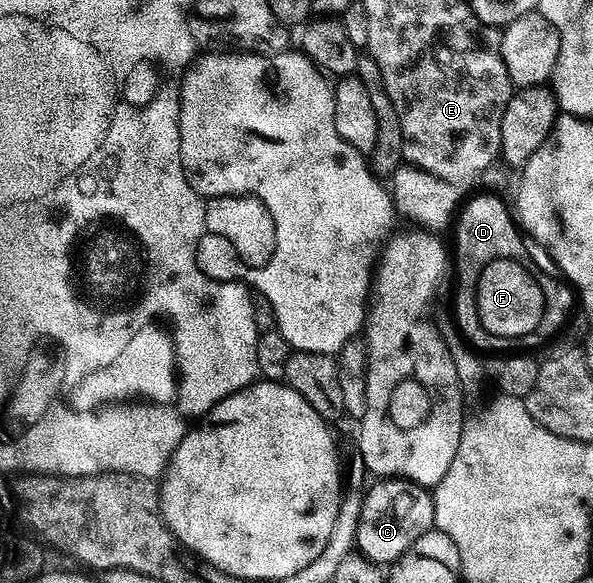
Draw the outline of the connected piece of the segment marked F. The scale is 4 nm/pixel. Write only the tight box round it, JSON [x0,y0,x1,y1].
[477,258,543,338]

